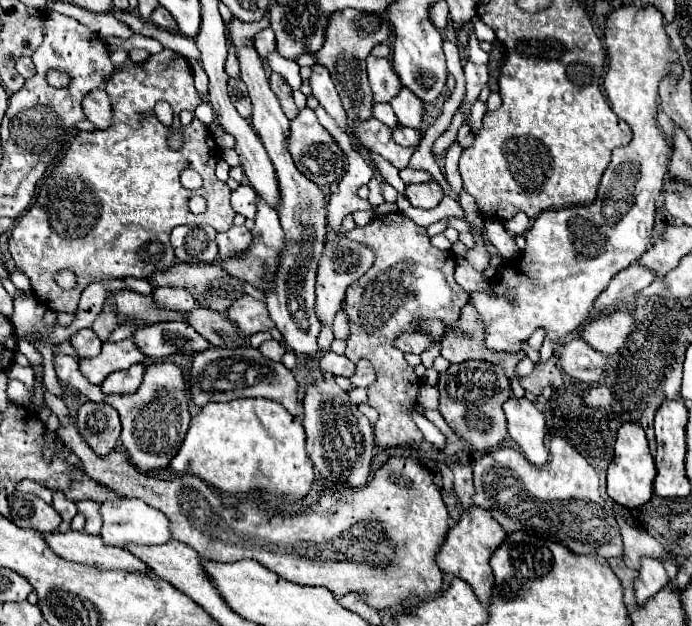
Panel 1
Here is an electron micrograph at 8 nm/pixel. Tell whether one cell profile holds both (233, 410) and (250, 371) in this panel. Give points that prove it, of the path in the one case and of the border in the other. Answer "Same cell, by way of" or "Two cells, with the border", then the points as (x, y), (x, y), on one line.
Two cells, with the border (201, 408), (203, 405), (208, 405), (212, 402), (262, 397), (280, 403), (291, 415), (301, 419)

